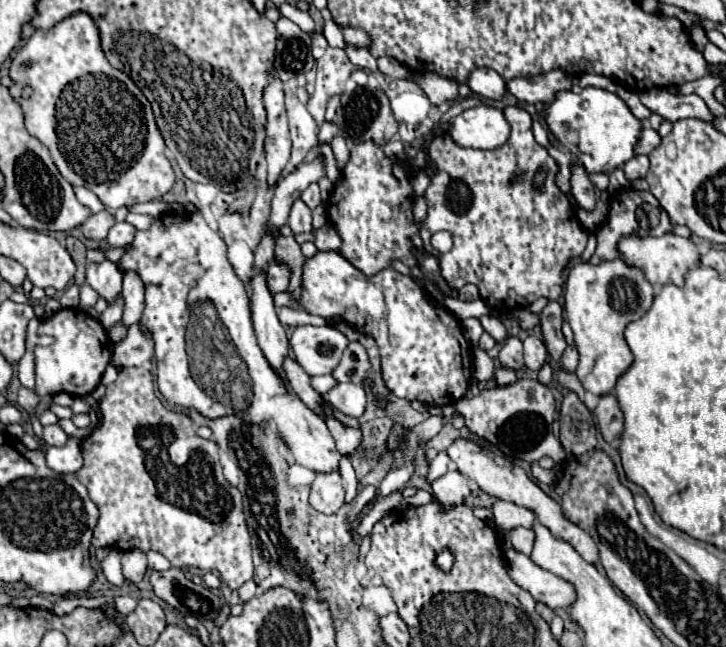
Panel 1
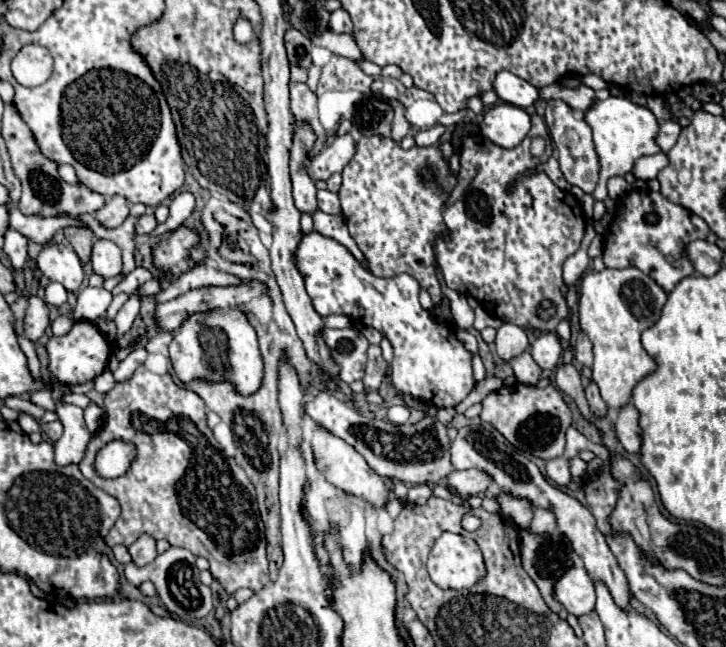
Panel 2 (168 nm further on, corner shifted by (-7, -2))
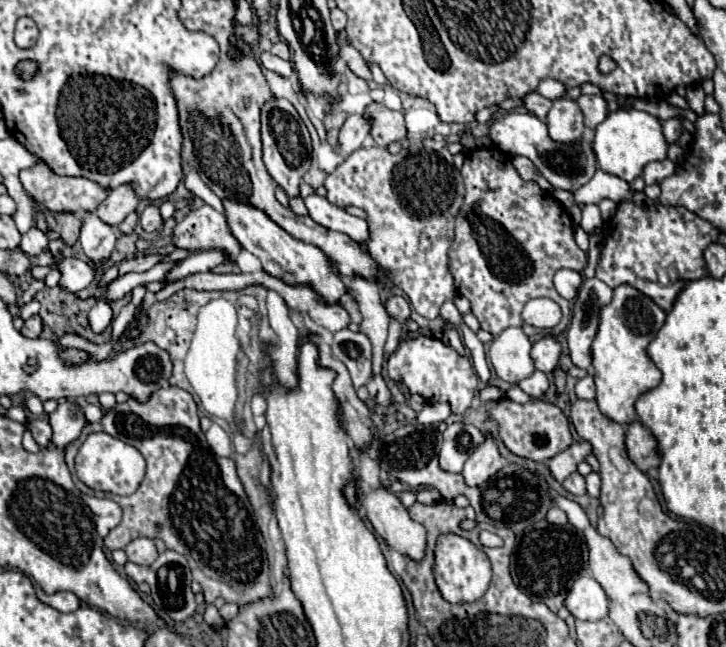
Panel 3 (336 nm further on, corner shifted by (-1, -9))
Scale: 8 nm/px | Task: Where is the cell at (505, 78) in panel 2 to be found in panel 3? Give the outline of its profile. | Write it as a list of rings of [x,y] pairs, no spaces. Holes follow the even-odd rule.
[[[534,91],[534,93],[528,93],[526,97],[522,97],[522,107],[524,107],[526,111],[534,113],[534,115],[536,115],[536,117],[540,117],[540,119],[544,119],[544,117],[546,117],[546,113],[548,113],[550,105],[552,105],[552,101],[548,101],[546,97],[538,95],[536,91]]]

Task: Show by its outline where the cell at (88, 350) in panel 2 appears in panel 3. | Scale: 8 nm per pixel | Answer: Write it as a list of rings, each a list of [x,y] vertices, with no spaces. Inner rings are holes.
[[[66,349],[62,351],[62,361],[66,361],[66,365],[78,365],[78,361],[86,361],[86,351],[82,349]]]

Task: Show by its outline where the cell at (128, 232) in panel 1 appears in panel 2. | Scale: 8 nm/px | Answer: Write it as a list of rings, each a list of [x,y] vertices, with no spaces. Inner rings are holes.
[[[148,212],[148,214],[144,214],[144,216],[140,216],[140,218],[138,218],[136,232],[138,232],[138,234],[150,234],[156,226],[158,226],[158,222],[156,222],[154,214],[152,214],[152,212]]]

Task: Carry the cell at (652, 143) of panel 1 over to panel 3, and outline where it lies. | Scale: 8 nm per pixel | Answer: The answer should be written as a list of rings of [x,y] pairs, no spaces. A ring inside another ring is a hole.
[[[674,117],[674,119],[668,119],[668,121],[662,123],[662,131],[664,131],[664,137],[666,137],[668,145],[672,145],[672,143],[678,141],[682,129],[684,129],[684,127],[682,127],[680,119],[676,119],[676,117]]]

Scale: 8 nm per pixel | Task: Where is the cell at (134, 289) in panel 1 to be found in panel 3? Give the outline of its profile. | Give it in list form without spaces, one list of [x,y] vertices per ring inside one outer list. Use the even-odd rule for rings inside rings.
[[[36,225],[22,235],[22,241],[20,241],[20,249],[26,253],[26,255],[38,255],[42,251],[52,251],[56,253],[58,251],[58,241],[50,239],[44,231],[40,231]]]

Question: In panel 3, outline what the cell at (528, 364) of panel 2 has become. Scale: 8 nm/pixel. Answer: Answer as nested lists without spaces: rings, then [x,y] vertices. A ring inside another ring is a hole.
[[[534,371],[530,377],[522,379],[518,383],[518,387],[522,391],[526,391],[532,399],[540,399],[540,397],[544,397],[544,393],[548,389],[548,379],[546,379],[546,375],[542,371]]]

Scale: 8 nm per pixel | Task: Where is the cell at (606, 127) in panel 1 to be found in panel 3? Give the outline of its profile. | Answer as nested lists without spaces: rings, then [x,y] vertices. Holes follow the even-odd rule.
[[[620,109],[620,111],[610,111],[608,117],[596,127],[596,137],[594,137],[592,149],[596,153],[598,169],[630,183],[642,173],[646,163],[666,159],[668,143],[662,135],[662,125],[656,117],[652,117],[646,111]]]

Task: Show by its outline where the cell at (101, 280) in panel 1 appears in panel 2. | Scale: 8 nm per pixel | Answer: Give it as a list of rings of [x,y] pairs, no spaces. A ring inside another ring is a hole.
[[[96,238],[92,246],[92,266],[94,266],[94,272],[104,278],[118,276],[122,272],[120,248],[110,240]]]

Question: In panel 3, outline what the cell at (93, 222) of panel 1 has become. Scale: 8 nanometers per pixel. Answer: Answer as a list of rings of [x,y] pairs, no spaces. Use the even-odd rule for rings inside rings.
[[[122,185],[118,189],[108,191],[108,197],[98,205],[96,215],[106,221],[110,227],[118,227],[132,211],[136,211],[140,199],[132,191],[130,185]]]

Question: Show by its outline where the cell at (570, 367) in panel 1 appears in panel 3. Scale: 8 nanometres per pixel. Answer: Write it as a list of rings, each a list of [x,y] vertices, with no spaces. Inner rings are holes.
[[[586,279],[574,299],[572,321],[568,327],[568,349],[572,363],[580,369],[590,367],[590,345],[598,329],[598,311],[610,303],[612,289],[600,279]]]

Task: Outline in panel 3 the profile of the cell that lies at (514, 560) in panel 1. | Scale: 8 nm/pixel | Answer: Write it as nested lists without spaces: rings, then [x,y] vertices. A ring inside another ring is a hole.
[[[581,575],[576,577],[570,593],[566,595],[566,609],[576,619],[598,621],[608,615],[608,597],[591,576]]]

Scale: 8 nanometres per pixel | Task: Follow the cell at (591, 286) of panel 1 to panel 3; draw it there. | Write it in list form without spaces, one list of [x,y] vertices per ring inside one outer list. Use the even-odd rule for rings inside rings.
[[[618,285],[612,291],[610,305],[604,305],[598,317],[598,333],[590,349],[594,371],[592,377],[596,383],[596,403],[606,417],[620,425],[628,425],[636,415],[634,401],[642,393],[654,389],[662,379],[660,369],[646,355],[646,347],[662,327],[666,313],[650,297],[638,293],[638,289],[634,289],[632,285]]]

